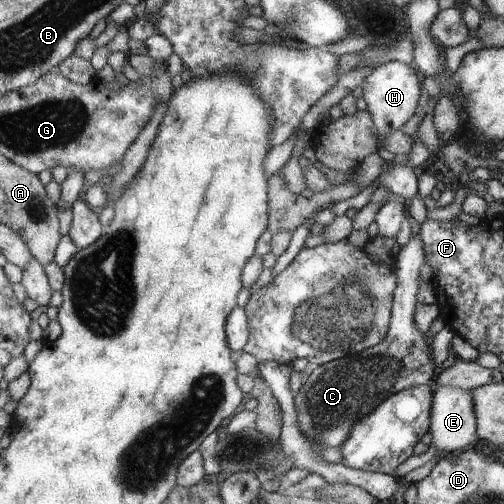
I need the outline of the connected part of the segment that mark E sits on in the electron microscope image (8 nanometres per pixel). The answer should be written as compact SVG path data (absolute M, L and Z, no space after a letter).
M440 385L433 392L433 406L429 432L432 434L432 445L438 452L447 452L448 456L474 446L478 440L477 419L474 411L474 400L470 390L451 385Z

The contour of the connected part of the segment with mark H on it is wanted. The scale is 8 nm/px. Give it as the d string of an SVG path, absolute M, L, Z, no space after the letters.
M393 61L378 65L377 68L364 80L364 100L366 110L371 113L375 128L379 129L382 137L389 136L396 130L401 130L402 126L410 120L410 116L418 108L418 98L420 98L420 80L416 76L418 72L402 62Z

